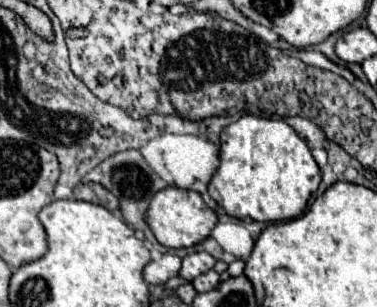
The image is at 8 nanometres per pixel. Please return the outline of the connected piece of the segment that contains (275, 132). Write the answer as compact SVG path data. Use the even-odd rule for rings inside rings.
M242 115L236 123L230 123L220 135L220 165L208 185L208 195L226 209L230 217L254 219L254 221L286 221L302 215L310 195L322 181L320 167L316 165L304 139L282 119L266 119L258 115Z

